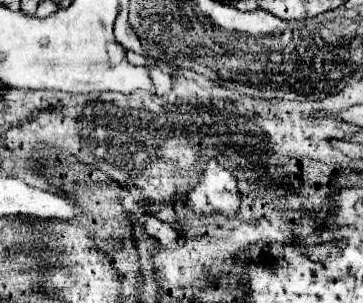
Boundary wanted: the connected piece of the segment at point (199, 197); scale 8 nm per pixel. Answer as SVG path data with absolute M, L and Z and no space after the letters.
M211 158L201 174L201 180L187 188L187 198L183 204L199 218L215 212L235 218L241 206L241 192L233 172L219 166L217 158Z

